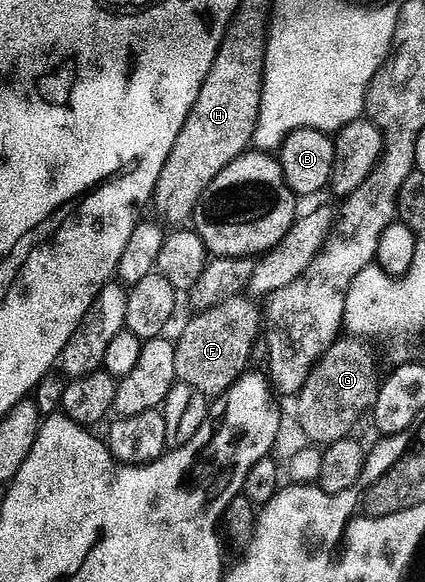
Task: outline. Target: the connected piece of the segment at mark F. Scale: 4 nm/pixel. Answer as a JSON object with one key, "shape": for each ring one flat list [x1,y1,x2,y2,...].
{"shape":[[238,295,210,309,202,309,196,316,175,341,177,380,189,384,208,399,220,399,246,376,248,369,245,368,253,357,257,336,260,338,263,333,263,309,252,296]]}

